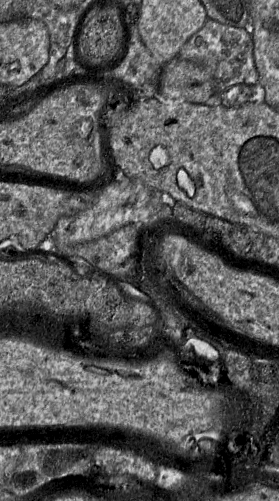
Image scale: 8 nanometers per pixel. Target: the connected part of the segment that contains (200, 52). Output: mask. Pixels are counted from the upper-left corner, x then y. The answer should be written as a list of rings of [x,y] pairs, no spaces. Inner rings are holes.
[[[208,18],[203,27],[183,45],[178,57],[207,70],[217,87],[224,92],[231,86],[245,84],[256,88],[259,75],[254,60],[254,45],[250,28],[224,25]]]

